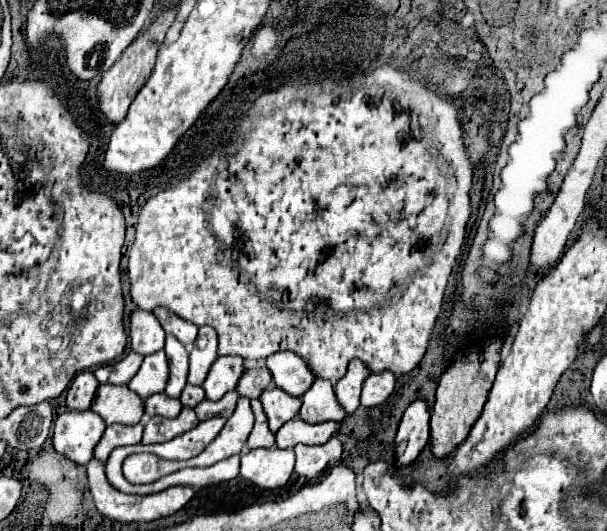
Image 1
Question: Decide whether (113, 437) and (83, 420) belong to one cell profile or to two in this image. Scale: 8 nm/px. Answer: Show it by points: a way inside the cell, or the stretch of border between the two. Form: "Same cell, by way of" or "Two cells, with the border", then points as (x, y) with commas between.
Two cells, with the border (94, 458), (94, 451), (96, 445), (100, 442), (100, 439), (102, 438), (102, 435), (104, 434), (104, 431), (106, 430), (107, 426)

